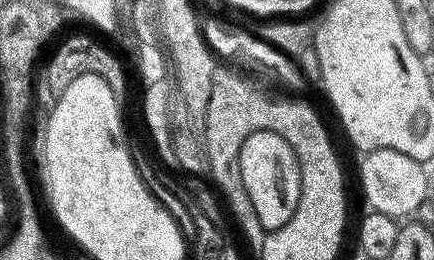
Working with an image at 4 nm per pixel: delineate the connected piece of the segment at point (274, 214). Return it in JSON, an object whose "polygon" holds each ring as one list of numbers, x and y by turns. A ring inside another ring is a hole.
{"polygon":[[252,131,248,139,238,152,238,166,240,167,240,179,244,185,244,190,252,201,252,210,256,211,256,216,266,231,284,227,288,219,296,211,296,203,300,203,300,167,296,163,296,155,280,135,272,135,272,131]]}

